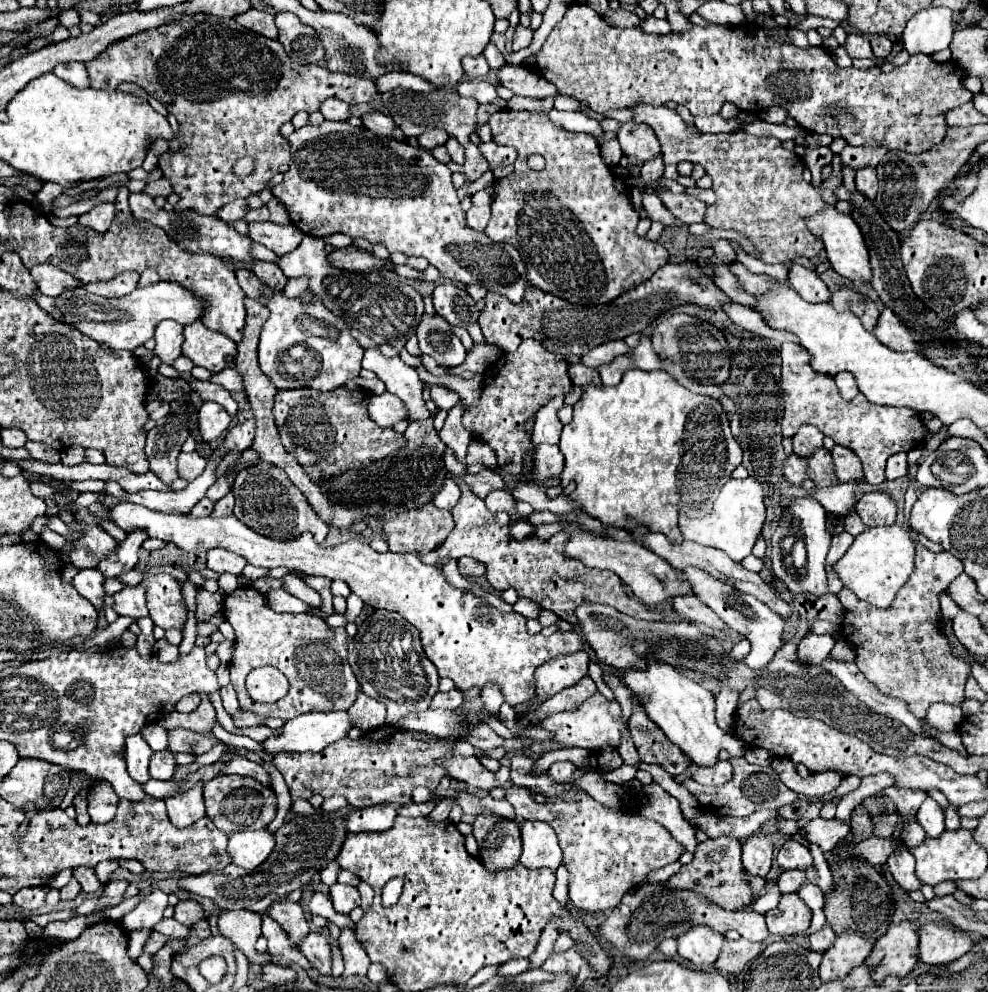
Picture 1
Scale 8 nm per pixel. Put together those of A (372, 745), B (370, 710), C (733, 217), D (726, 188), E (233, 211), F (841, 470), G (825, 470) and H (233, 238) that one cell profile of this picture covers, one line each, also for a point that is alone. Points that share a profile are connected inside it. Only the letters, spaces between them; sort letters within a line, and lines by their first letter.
A
B
C D
E
F
G
H

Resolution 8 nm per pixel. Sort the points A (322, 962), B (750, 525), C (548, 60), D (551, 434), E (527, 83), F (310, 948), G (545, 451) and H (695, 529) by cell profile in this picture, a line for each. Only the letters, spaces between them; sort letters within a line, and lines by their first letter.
A F
B H
C
D
E
G

